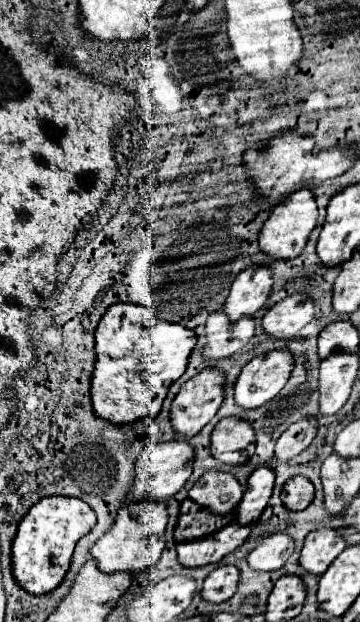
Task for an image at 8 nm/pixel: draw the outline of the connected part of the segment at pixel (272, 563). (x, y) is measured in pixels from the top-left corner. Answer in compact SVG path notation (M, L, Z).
M276 533L266 537L254 551L248 555L250 569L256 571L276 571L280 569L294 551L294 541L288 535Z

